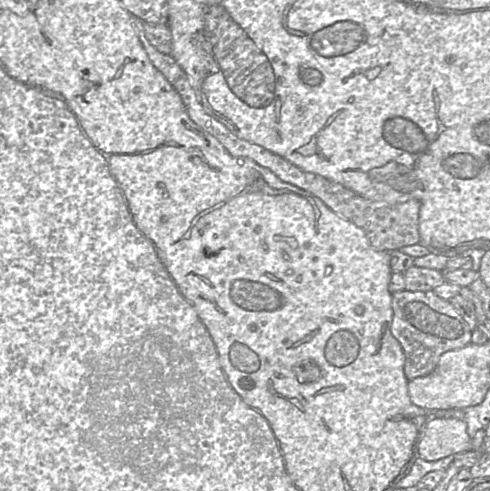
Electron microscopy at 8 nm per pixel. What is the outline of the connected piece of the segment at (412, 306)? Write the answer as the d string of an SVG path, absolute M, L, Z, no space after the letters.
M402 290L393 293L392 309L391 333L404 351L404 374L409 381L429 375L443 353L471 343L472 331L466 321L448 300L438 297L434 291Z

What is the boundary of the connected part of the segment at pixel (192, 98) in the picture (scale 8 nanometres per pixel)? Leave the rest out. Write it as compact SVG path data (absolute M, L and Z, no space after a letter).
M134 17L133 25L151 63L164 75L167 81L180 95L190 120L217 139L228 153L234 157L246 157L247 159L251 159L257 164L269 169L281 181L292 184L293 186L318 197L337 215L362 228L366 237L369 239L371 246L375 250L392 252L400 250L404 246L414 245L419 242L420 235L418 229L418 219L420 202L418 200L411 199L395 205L372 202L339 183L328 180L320 175L304 171L284 158L262 148L261 146L238 138L222 123L205 112L197 100L196 94L183 69L170 54L161 53L150 44L145 36L144 22L141 19Z

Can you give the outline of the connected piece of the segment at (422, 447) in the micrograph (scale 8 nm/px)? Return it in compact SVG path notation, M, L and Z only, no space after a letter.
M432 416L427 420L419 441L418 457L426 461L437 461L470 451L471 439L464 420Z

